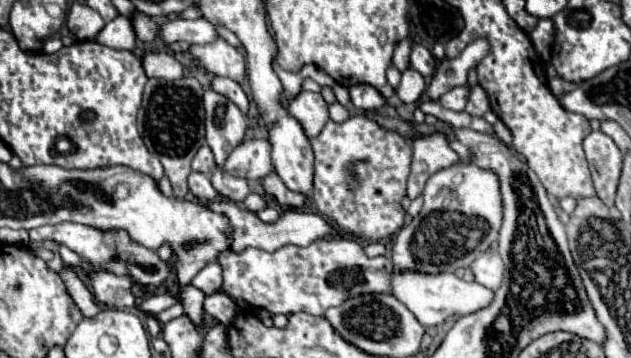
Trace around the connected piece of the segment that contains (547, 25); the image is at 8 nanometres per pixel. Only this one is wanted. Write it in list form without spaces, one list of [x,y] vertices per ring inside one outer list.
[[[541,18],[539,24],[535,26],[535,30],[529,34],[537,54],[541,59],[548,62],[553,52],[553,20],[551,18]]]

